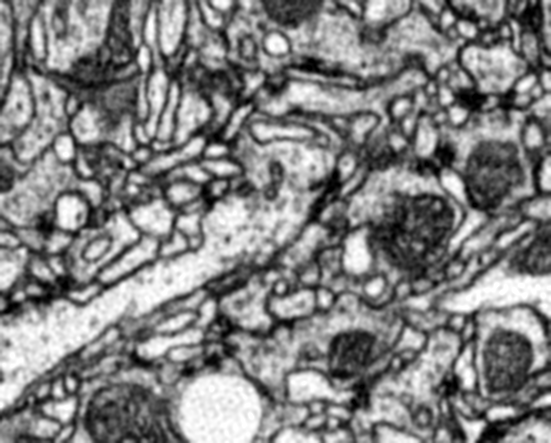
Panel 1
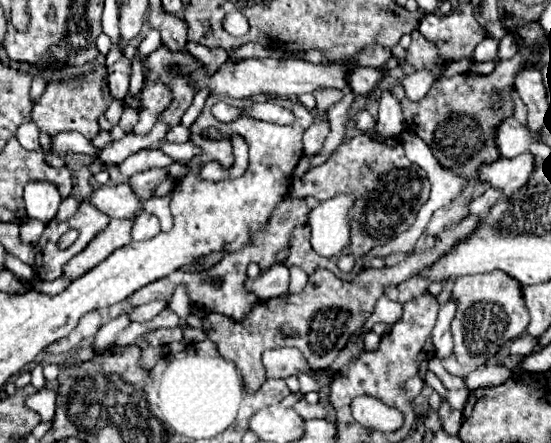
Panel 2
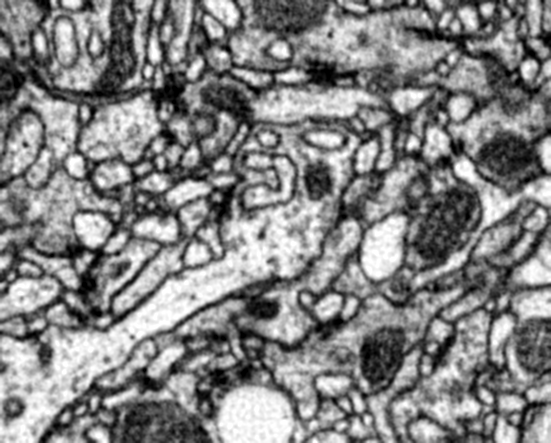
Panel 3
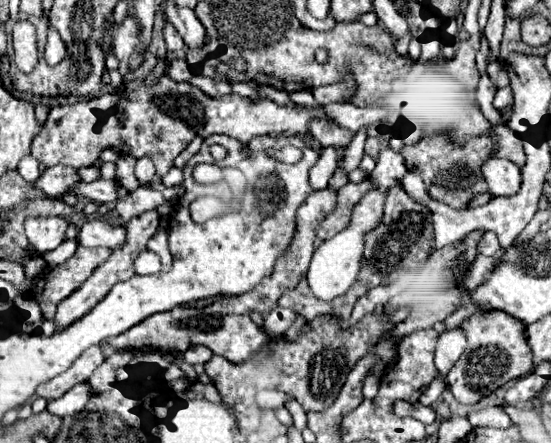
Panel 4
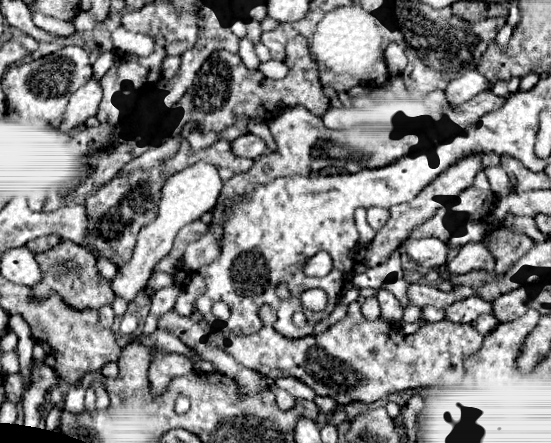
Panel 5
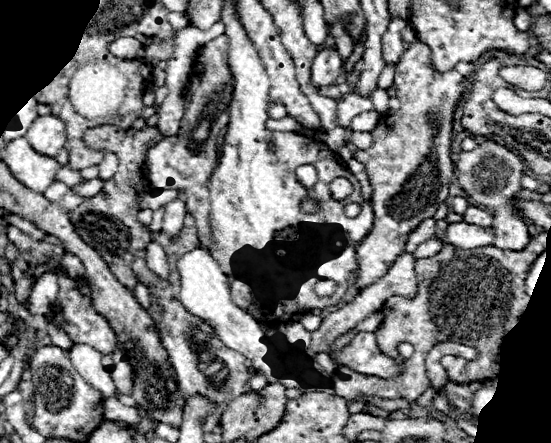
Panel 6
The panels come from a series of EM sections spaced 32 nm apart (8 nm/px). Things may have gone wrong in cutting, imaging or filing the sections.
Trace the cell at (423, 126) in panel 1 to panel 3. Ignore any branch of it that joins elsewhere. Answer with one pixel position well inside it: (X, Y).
(437, 149)

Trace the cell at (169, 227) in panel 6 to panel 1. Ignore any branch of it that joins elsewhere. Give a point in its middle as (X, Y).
(300, 302)

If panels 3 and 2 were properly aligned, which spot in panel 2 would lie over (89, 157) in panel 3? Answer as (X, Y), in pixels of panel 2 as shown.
(42, 125)

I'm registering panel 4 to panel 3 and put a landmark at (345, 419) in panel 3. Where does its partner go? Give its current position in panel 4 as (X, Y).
(287, 435)

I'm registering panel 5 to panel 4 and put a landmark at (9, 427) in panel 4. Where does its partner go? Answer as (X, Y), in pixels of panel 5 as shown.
(534, 67)

